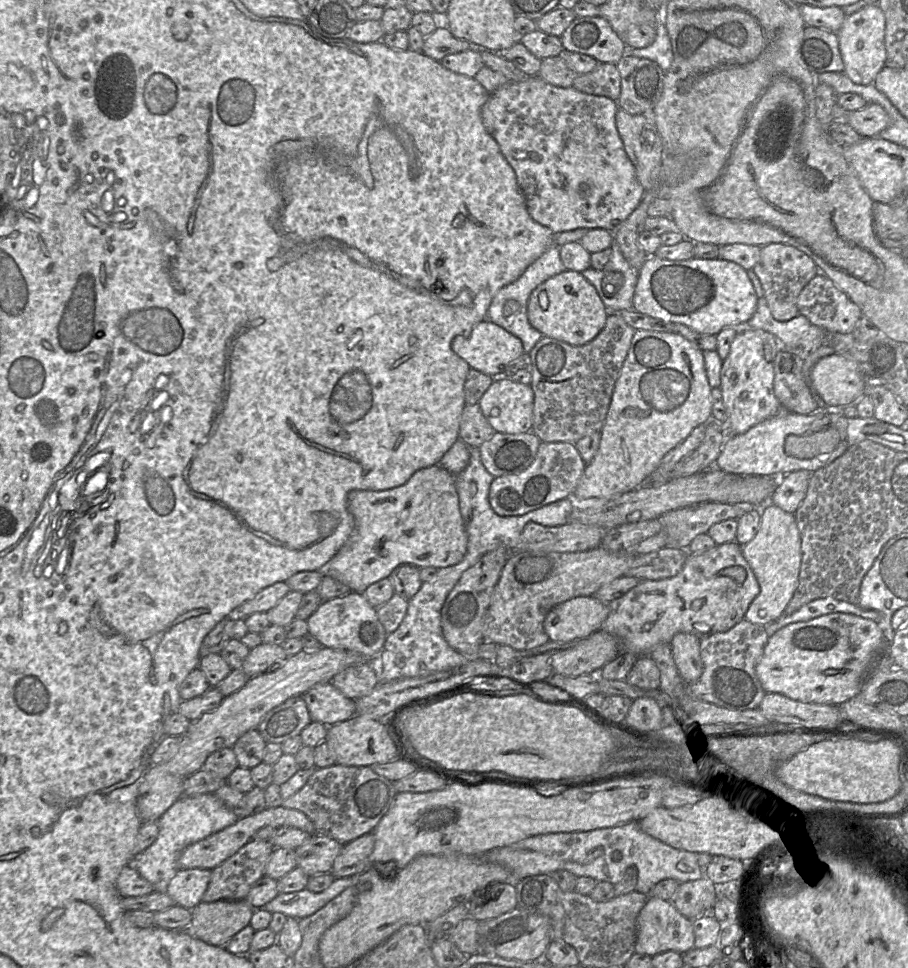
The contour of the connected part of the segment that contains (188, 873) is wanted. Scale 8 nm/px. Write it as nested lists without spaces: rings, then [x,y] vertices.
[[[179,869],[169,882],[166,893],[175,905],[192,910],[202,901],[210,880],[210,869]]]

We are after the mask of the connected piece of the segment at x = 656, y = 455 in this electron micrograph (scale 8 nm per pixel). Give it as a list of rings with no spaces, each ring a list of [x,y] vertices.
[[[636,330],[619,376],[615,382],[609,410],[600,431],[601,438],[598,451],[593,460],[586,464],[584,473],[573,491],[573,499],[610,499],[644,485],[648,481],[651,474],[659,466],[662,458],[685,438],[687,438],[695,427],[705,423],[710,417],[712,417],[711,389],[712,388],[707,379],[702,350],[700,350],[694,343],[675,332]]]

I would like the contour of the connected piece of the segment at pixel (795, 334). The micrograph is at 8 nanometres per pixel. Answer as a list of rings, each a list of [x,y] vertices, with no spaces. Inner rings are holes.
[[[747,270],[748,275],[752,278],[754,283],[754,290],[757,295],[757,308],[752,317],[745,323],[745,328],[762,329],[773,334],[780,342],[782,348],[798,354],[803,359],[822,346],[828,346],[834,348],[836,352],[841,352],[841,349],[847,349],[855,341],[852,332],[851,333],[838,333],[834,331],[828,331],[821,327],[812,324],[804,315],[798,314],[787,321],[779,321],[772,316],[772,313],[768,307],[767,301],[764,297],[764,292],[761,283],[757,275],[753,270]]]

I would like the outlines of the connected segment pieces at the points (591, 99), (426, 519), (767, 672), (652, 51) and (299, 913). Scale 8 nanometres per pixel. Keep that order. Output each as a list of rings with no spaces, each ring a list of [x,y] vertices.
[[[530,76],[527,80],[521,82],[506,83],[495,92],[490,93],[487,102],[483,105],[481,110],[482,122],[515,171],[517,182],[526,199],[529,214],[536,222],[548,227],[554,234],[578,228],[602,228],[614,232],[640,204],[646,191],[637,179],[634,165],[624,149],[623,141],[617,130],[617,111],[618,102],[608,97],[586,94],[572,86],[569,88],[554,86],[538,76]]]
[[[439,464],[417,470],[404,484],[391,489],[353,490],[347,505],[354,517],[355,529],[323,572],[347,585],[352,592],[363,593],[371,584],[389,577],[400,565],[440,569],[459,563],[467,552],[468,536],[460,513],[455,476]]]
[[[836,612],[806,622],[792,623],[778,630],[769,637],[755,672],[766,693],[781,694],[802,703],[840,705],[859,695],[872,668],[888,653],[888,649],[889,643],[876,622]]]
[[[667,2],[657,11],[657,22],[655,23],[656,38],[654,42],[644,48],[626,48],[624,55],[650,59],[655,61],[664,72],[668,71],[673,61],[673,51],[665,26],[666,15]]]
[[[335,878],[330,887],[323,892],[314,893],[305,888],[299,892],[279,893],[261,909],[300,920],[311,916],[346,888],[354,885],[356,878]]]

